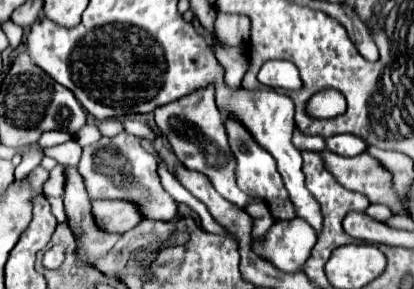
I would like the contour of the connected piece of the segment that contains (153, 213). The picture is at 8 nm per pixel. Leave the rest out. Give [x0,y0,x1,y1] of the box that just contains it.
[78,133,178,221]

